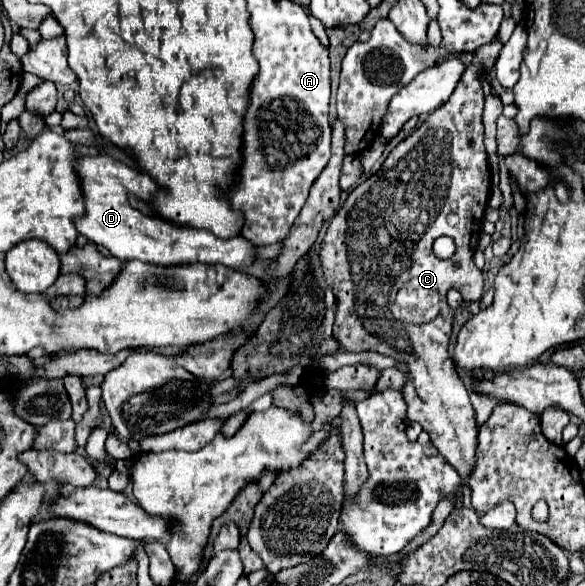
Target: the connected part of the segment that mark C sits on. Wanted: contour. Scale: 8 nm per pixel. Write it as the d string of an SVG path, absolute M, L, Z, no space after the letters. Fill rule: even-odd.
M494 38L474 52L472 64L462 74L454 94L446 104L436 108L428 118L406 136L384 160L382 168L368 180L358 184L346 202L338 208L326 230L320 246L320 264L326 284L336 296L334 338L348 352L376 350L406 366L408 380L402 386L402 396L408 404L408 422L418 422L428 434L438 452L458 470L464 484L468 484L476 462L478 424L474 406L468 398L464 382L454 370L448 354L448 340L452 332L452 308L446 302L446 292L456 288L465 303L479 301L484 294L482 270L474 264L474 250L482 234L484 214L490 196L488 152L484 146L484 72L494 68L502 42ZM438 236L450 236L456 242L456 254L448 260L438 260L432 252L432 242Z

